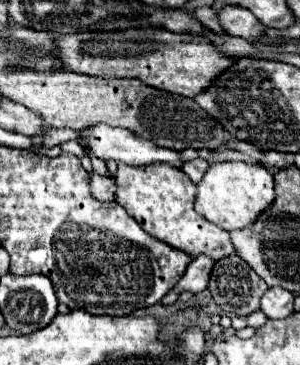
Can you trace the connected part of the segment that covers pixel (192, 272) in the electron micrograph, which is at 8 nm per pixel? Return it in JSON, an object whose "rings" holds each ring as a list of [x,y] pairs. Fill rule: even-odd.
{"rings":[[[205,256],[193,258],[193,260],[189,262],[183,278],[177,282],[177,286],[175,286],[173,290],[169,290],[169,292],[163,296],[161,304],[163,304],[163,306],[169,306],[169,304],[177,302],[177,298],[179,298],[181,292],[193,292],[193,294],[195,294],[195,292],[205,290],[205,288],[207,288],[207,282],[209,282],[209,270],[213,268],[213,262],[215,262],[213,258],[205,258]]]}

